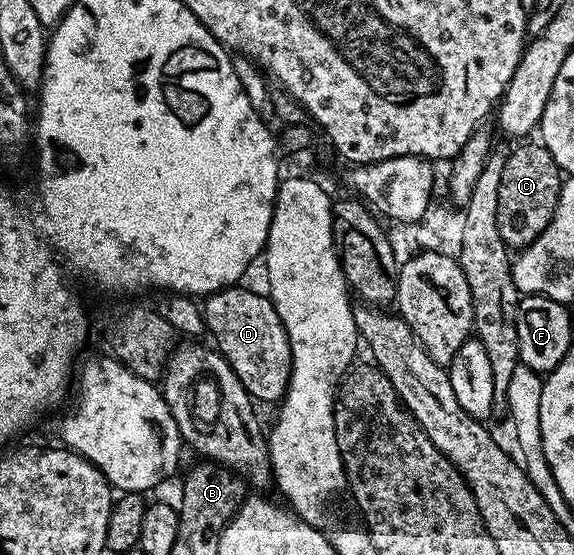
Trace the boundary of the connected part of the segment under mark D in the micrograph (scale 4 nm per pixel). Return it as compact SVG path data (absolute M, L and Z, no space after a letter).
M230 287L220 289L218 293L208 294L205 301L205 325L213 336L212 344L218 353L229 361L229 366L235 371L239 383L249 392L254 402L280 402L289 389L289 376L293 370L293 356L291 343L283 323L279 319L279 311L274 307L272 300L264 292L256 293L253 289Z

